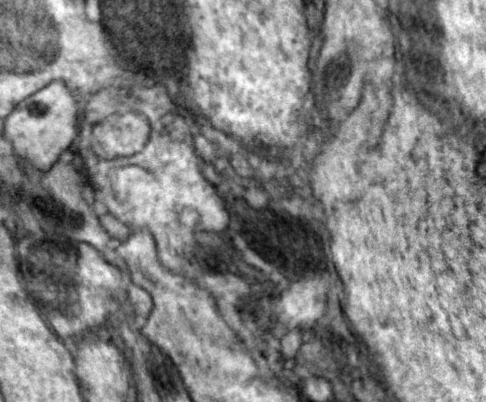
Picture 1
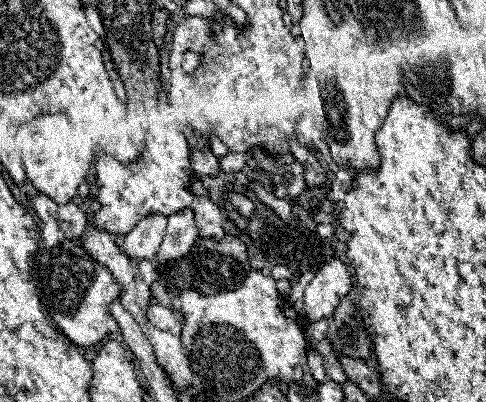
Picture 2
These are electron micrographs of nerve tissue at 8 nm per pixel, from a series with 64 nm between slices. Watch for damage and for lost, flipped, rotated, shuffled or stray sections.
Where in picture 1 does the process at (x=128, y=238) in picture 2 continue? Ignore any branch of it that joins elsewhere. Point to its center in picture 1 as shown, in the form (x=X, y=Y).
(x=118, y=230)

